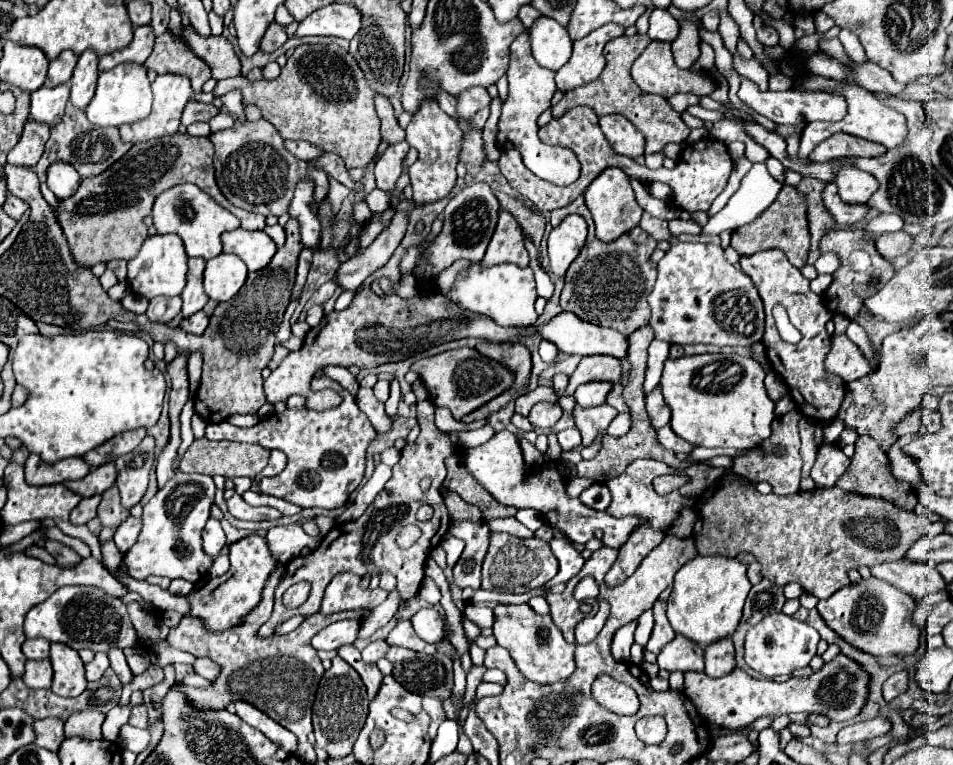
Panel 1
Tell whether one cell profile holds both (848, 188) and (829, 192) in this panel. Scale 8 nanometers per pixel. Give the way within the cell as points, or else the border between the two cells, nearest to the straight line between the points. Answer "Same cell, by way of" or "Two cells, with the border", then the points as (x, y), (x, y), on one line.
Two cells, with the border (834, 183), (836, 184), (836, 187), (838, 187), (839, 196), (841, 197), (841, 200), (843, 200), (843, 202), (853, 204), (866, 204)

